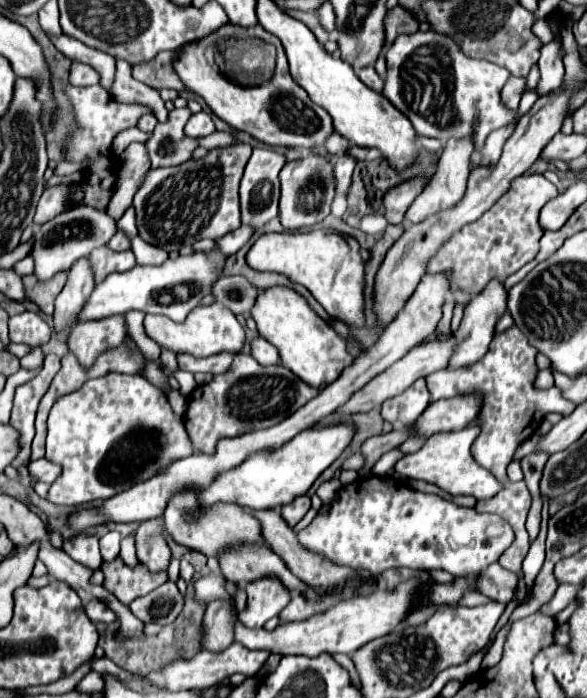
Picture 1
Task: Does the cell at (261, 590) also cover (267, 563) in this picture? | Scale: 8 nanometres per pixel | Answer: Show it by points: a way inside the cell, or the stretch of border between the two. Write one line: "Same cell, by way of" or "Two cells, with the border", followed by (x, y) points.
Two cells, with the border (245, 586), (248, 583), (253, 583), (259, 581), (260, 579), (277, 579), (277, 582), (283, 583), (283, 586), (290, 592), (291, 597)

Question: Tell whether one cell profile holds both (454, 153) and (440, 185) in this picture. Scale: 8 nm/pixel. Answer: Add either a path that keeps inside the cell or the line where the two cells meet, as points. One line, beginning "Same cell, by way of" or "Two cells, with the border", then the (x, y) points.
Same cell, by way of (446, 169)

